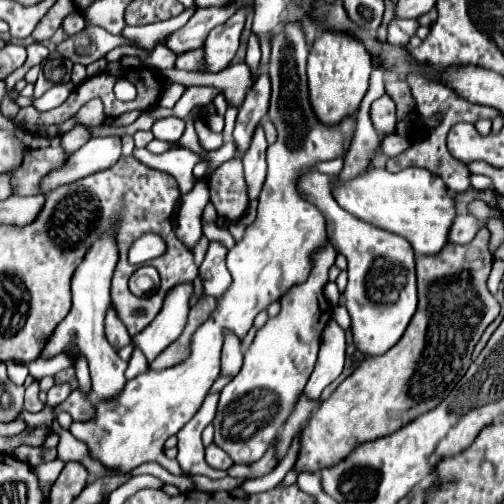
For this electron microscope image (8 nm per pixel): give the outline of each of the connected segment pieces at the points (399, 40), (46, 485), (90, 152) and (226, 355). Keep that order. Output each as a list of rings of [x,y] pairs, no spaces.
[[[394,14],[392,20],[390,20],[390,24],[388,24],[388,42],[406,46],[408,40],[414,36],[416,28],[418,28],[416,20],[404,20],[404,18],[398,18]]]
[[[44,462],[44,464],[40,464],[40,466],[34,468],[34,472],[40,478],[40,486],[42,486],[42,490],[44,490],[46,496],[48,496],[50,486],[54,484],[54,480],[58,478],[58,474],[60,474],[62,468],[64,468],[64,462]]]
[[[120,136],[92,138],[70,156],[70,160],[66,162],[64,168],[50,172],[44,178],[42,188],[44,188],[44,192],[50,192],[62,184],[72,184],[76,180],[82,180],[84,176],[90,176],[98,170],[114,166],[120,156],[122,156]]]
[[[228,332],[224,348],[222,348],[222,372],[220,376],[234,378],[242,368],[242,348],[240,340]]]

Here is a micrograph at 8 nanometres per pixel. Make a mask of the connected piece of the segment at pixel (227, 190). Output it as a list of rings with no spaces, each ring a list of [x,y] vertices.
[[[242,160],[224,162],[210,178],[210,201],[218,208],[220,216],[232,222],[240,220],[248,206],[248,192],[244,184]]]

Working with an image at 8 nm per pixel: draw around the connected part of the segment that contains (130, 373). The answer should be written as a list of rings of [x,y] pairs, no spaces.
[[[134,348],[132,356],[130,356],[130,360],[128,360],[126,378],[128,378],[128,380],[130,380],[130,378],[136,378],[138,374],[142,374],[142,372],[146,372],[146,370],[148,370],[148,362],[146,362],[144,354],[142,354],[138,348]]]

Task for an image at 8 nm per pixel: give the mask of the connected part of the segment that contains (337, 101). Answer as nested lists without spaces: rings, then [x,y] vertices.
[[[322,32],[314,42],[314,52],[308,56],[308,92],[316,118],[324,122],[324,126],[336,126],[344,118],[356,114],[368,90],[370,74],[370,56],[358,40],[340,32]]]

